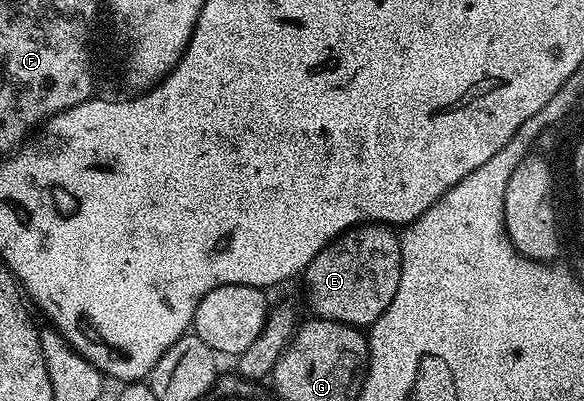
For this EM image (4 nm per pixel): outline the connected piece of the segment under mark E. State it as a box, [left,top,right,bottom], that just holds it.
[303,224,401,328]

